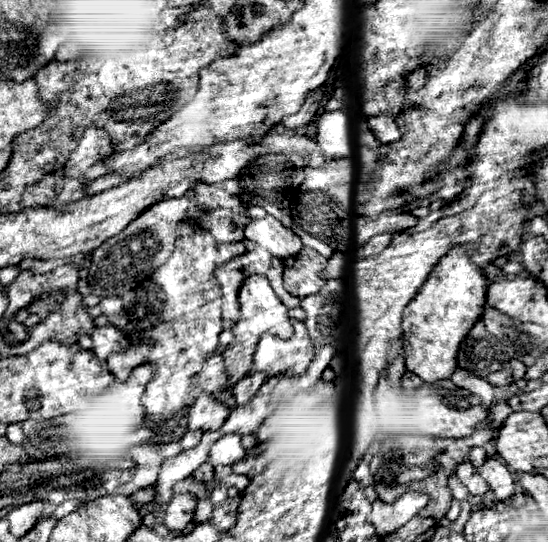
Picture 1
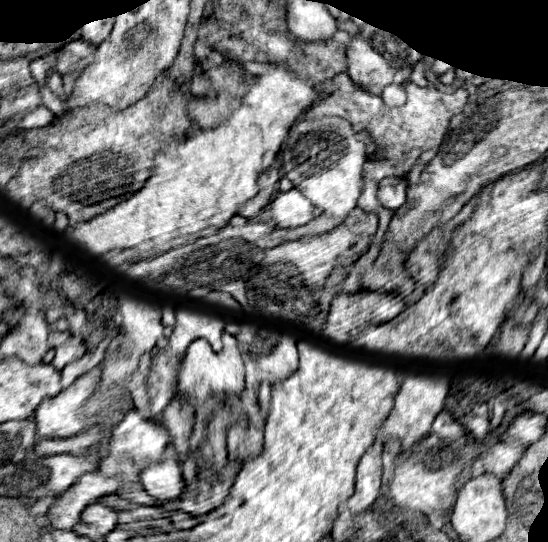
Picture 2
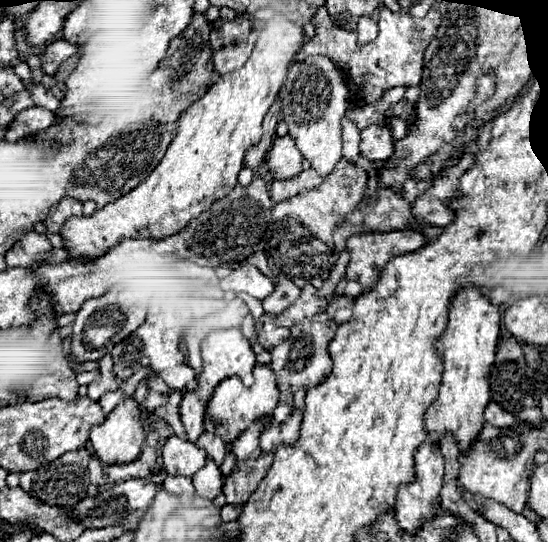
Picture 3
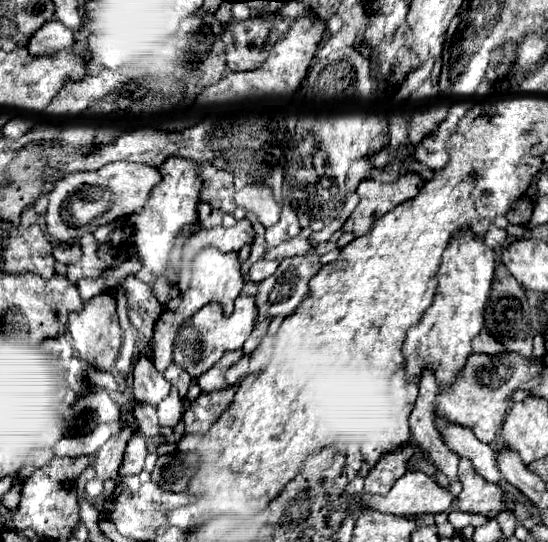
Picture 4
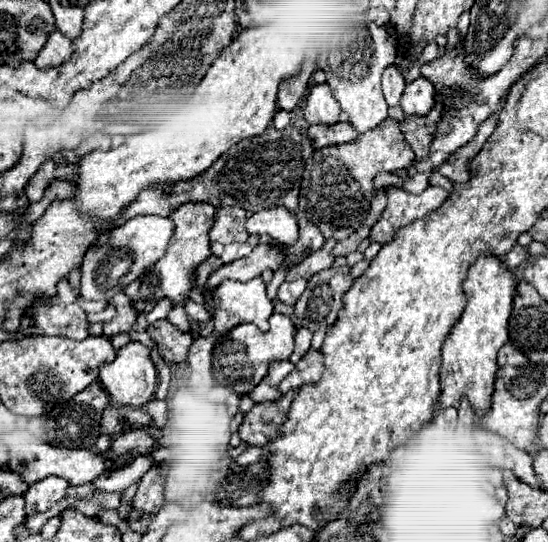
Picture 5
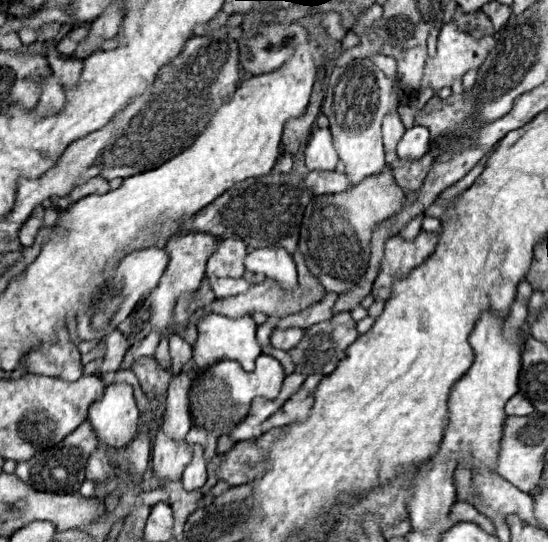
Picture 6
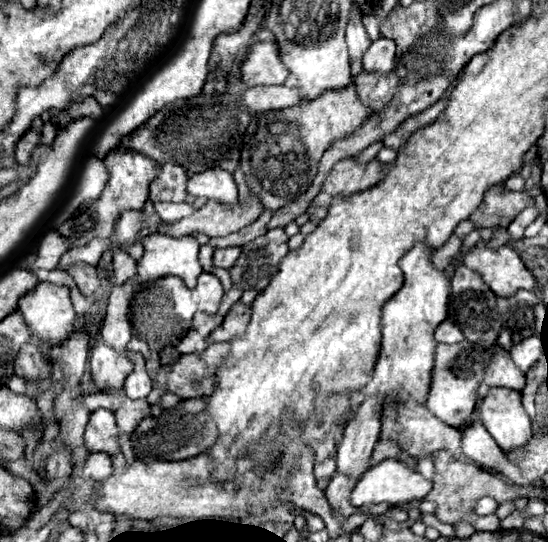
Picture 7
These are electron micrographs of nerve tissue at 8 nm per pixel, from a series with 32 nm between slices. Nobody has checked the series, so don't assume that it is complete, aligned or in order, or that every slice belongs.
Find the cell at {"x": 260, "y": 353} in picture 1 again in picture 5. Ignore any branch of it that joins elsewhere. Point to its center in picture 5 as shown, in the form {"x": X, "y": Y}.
{"x": 242, "y": 372}

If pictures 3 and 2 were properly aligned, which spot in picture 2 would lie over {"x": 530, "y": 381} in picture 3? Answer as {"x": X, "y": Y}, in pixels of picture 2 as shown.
{"x": 491, "y": 387}

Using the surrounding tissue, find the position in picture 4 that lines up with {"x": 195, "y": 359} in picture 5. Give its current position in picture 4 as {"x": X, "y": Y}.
{"x": 158, "y": 333}

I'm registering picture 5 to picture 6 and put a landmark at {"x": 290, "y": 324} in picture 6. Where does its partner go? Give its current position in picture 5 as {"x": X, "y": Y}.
{"x": 294, "y": 278}

